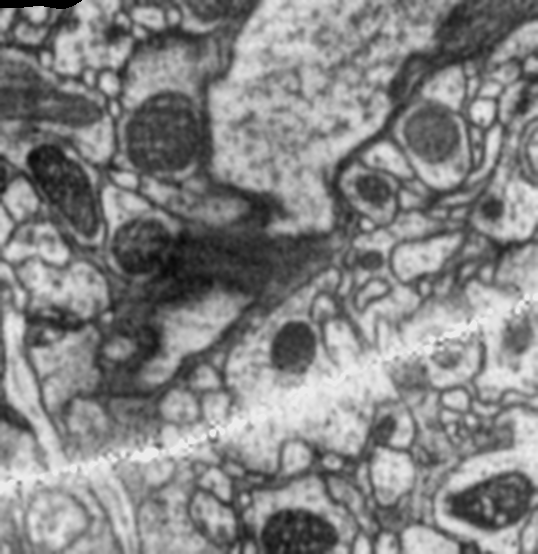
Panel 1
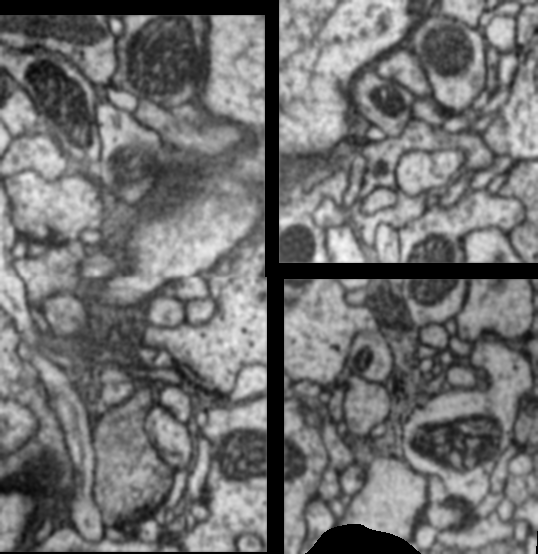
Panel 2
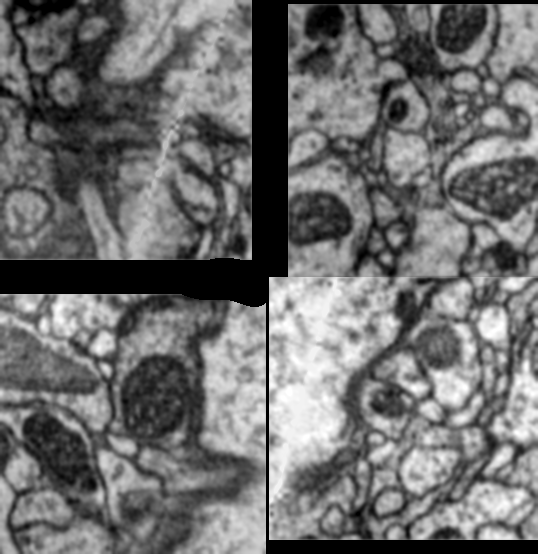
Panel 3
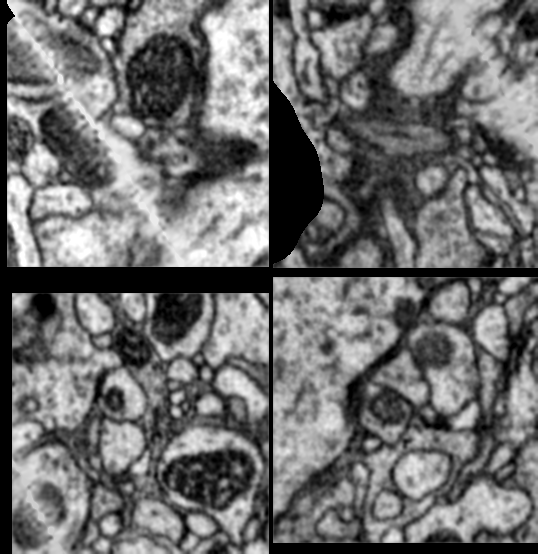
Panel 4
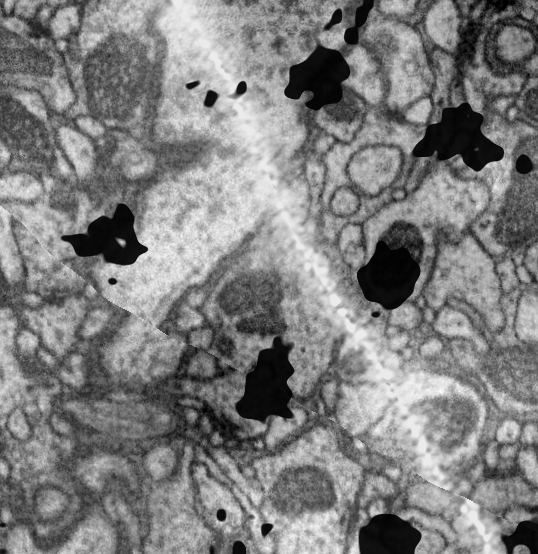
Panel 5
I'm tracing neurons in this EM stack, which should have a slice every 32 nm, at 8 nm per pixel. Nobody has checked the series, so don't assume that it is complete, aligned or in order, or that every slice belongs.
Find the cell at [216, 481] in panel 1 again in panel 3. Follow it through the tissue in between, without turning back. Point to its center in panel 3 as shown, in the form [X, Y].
[194, 151]

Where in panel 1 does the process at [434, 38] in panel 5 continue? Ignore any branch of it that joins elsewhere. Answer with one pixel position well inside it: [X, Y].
[482, 112]

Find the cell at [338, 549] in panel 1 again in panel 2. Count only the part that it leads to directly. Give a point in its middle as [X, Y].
[259, 458]

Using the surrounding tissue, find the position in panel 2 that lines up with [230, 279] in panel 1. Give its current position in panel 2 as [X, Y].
[222, 207]

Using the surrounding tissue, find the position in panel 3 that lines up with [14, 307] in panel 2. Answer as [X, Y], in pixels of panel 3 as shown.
[21, 91]

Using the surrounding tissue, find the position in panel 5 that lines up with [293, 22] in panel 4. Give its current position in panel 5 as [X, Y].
[13, 307]

